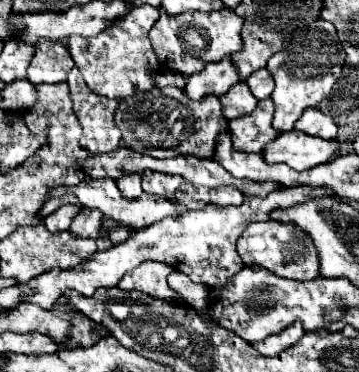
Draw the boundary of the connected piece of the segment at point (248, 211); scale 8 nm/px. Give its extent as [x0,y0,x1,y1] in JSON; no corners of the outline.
[22,187,336,309]

